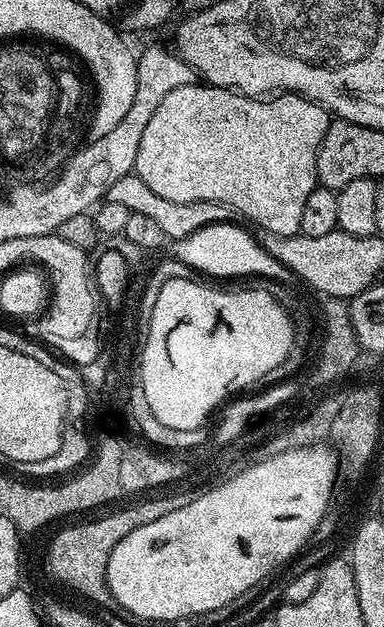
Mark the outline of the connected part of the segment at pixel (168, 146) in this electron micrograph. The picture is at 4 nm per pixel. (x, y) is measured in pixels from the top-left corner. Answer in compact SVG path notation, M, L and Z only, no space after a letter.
M196 83L177 87L161 99L157 111L149 119L149 127L145 127L145 135L141 135L141 147L137 147L134 176L140 177L144 183L157 195L165 199L173 199L173 203L197 203L198 201L212 201L225 203L233 207L233 211L240 217L248 217L263 233L272 233L282 237L293 237L299 233L301 227L301 214L305 211L305 199L317 187L315 164L317 151L321 147L321 139L325 139L325 131L331 126L333 117L318 101L311 101L298 93L284 92L282 95L272 96L270 99L256 99L244 97L242 93L233 89L218 89L215 85Z

